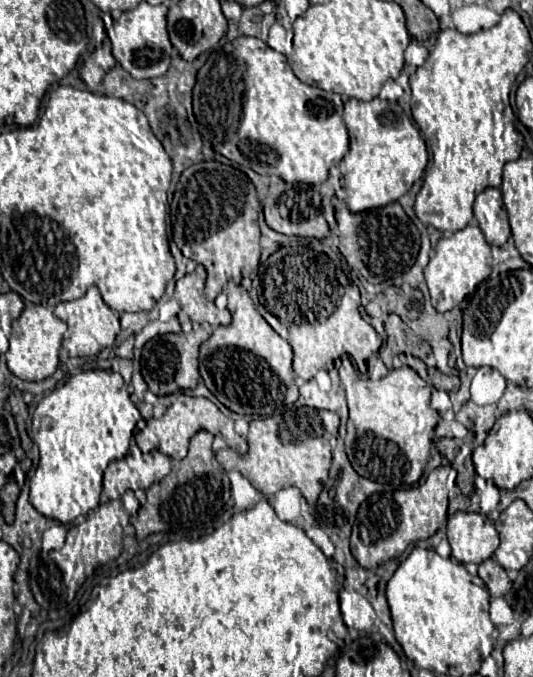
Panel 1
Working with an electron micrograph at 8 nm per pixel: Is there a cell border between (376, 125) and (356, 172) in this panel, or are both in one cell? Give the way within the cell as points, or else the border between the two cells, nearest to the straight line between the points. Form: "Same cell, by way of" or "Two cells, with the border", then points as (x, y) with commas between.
Same cell, by way of (366, 147)

